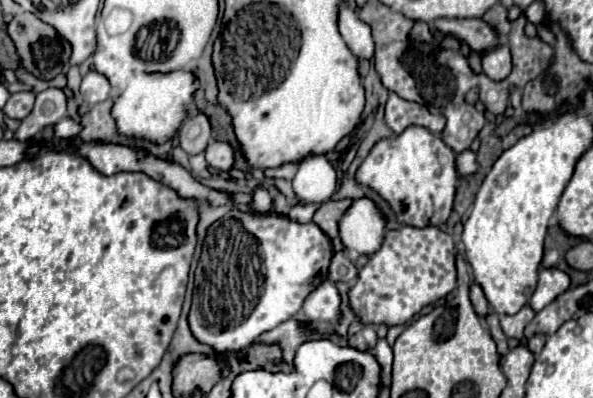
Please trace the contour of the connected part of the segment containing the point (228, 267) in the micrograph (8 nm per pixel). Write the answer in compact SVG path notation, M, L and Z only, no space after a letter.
M237 208L229 210L223 218L215 220L207 228L203 240L201 258L195 272L193 304L189 312L193 336L205 344L211 344L215 352L243 350L245 346L253 344L261 332L275 328L301 310L303 300L327 278L331 256L333 248L329 238L313 222L299 224L279 214L251 216Z

